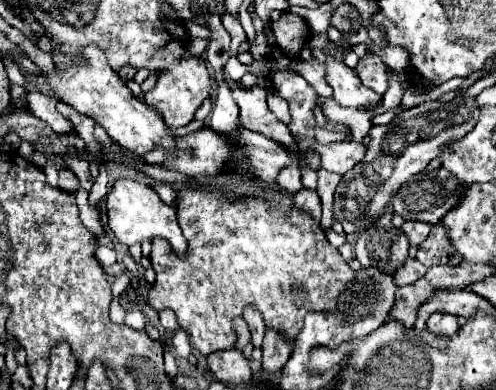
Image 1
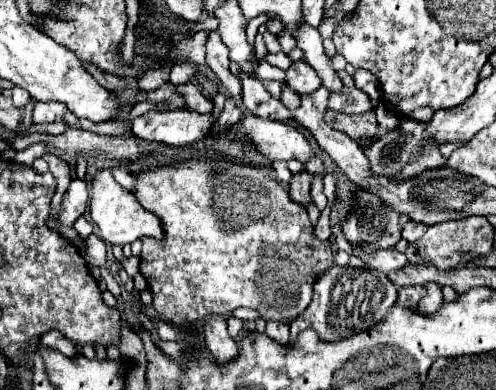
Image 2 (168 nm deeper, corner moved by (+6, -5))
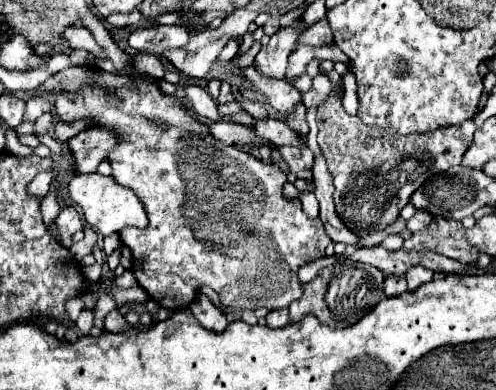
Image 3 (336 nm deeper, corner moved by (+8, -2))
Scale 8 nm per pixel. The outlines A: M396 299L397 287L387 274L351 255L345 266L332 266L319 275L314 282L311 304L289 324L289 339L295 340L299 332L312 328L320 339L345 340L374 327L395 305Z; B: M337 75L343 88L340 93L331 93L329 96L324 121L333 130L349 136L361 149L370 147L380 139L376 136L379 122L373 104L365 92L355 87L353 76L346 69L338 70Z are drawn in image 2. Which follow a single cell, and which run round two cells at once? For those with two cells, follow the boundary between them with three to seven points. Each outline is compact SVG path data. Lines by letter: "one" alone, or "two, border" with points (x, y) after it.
A: one
B: two, border (373, 110), (358, 113), (346, 113), (336, 110), (327, 111)

